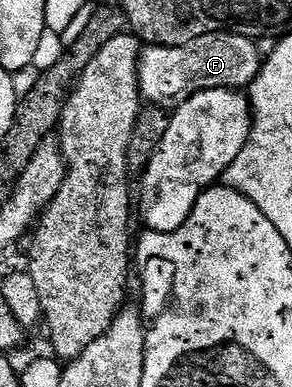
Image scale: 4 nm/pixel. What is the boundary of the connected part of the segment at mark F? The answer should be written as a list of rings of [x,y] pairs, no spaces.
[[[218,32],[210,36],[198,36],[190,44],[181,46],[148,46],[140,55],[140,96],[145,103],[161,108],[175,108],[203,90],[239,90],[251,87],[260,74],[262,53],[255,41],[241,34]]]

